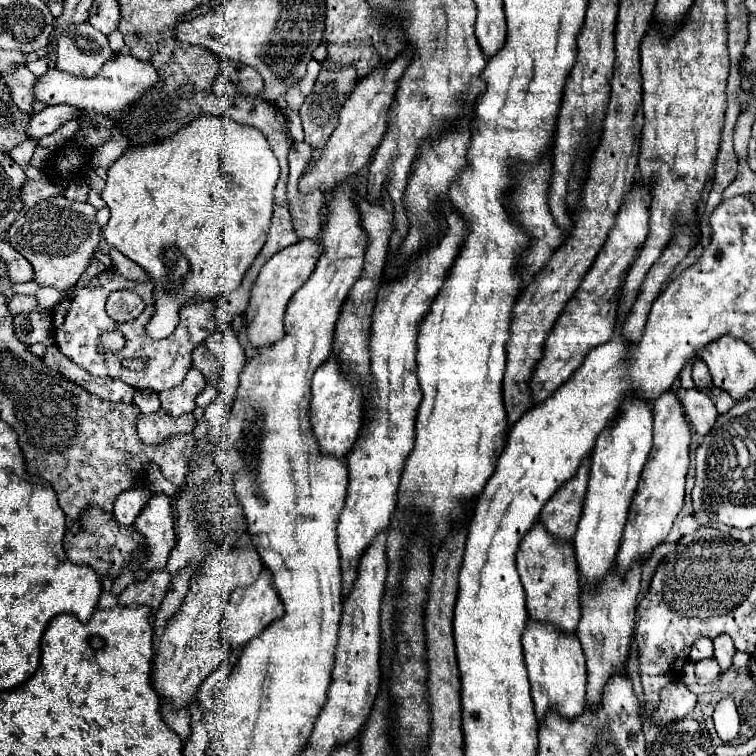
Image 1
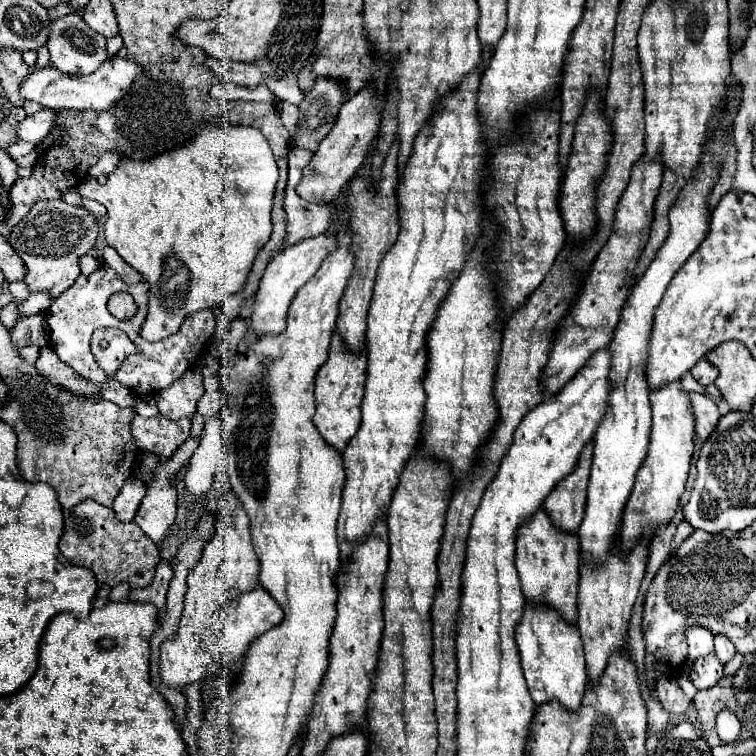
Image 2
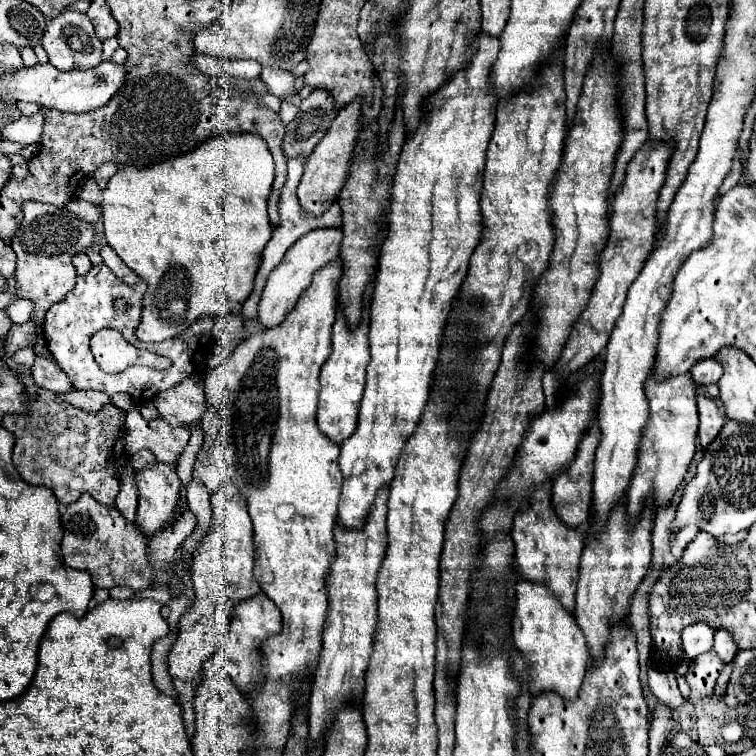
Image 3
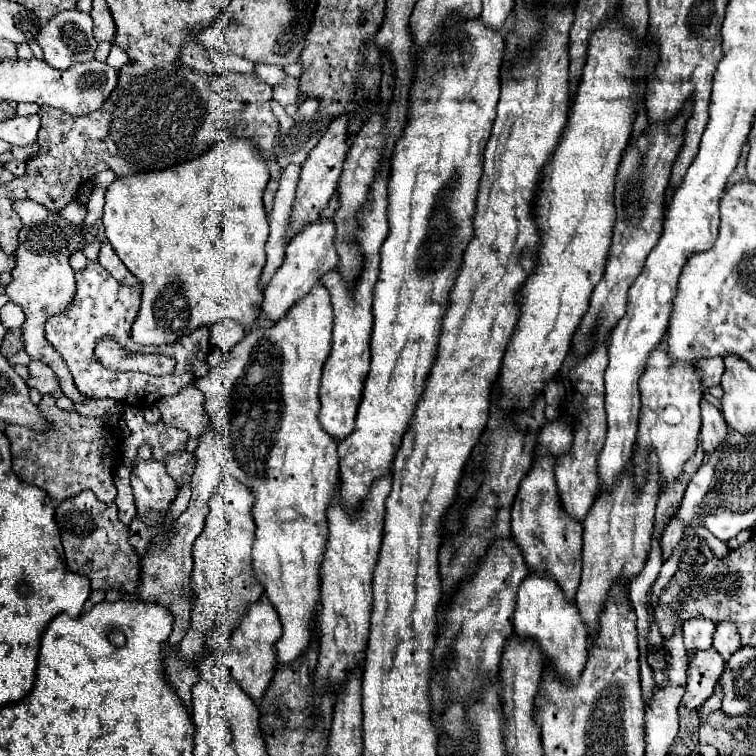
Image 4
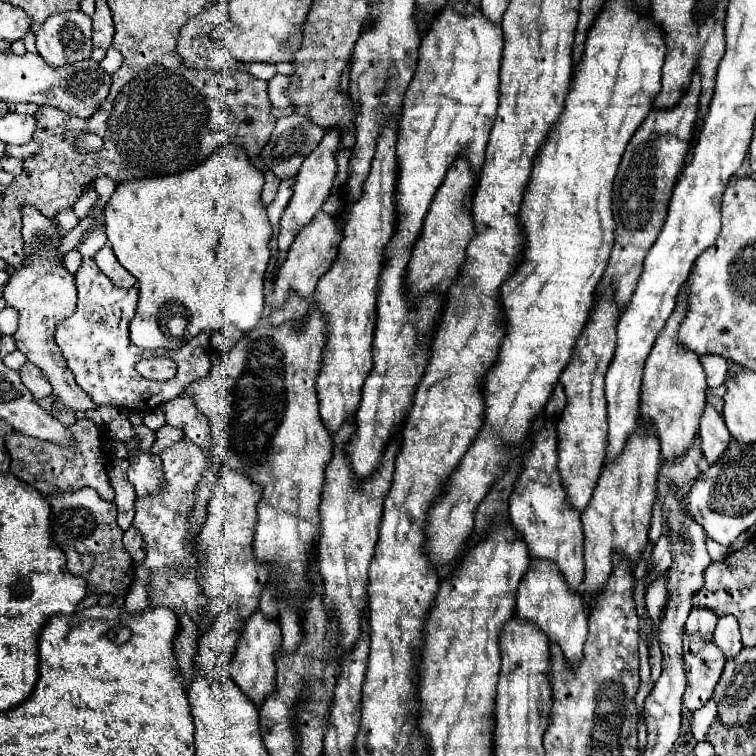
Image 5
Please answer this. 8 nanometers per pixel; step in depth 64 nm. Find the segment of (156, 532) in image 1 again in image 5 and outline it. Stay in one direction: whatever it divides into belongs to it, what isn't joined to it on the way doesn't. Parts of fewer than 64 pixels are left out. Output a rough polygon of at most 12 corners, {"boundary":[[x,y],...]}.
{"boundary":[[130,452],[128,480],[136,496],[160,490],[160,458]]}

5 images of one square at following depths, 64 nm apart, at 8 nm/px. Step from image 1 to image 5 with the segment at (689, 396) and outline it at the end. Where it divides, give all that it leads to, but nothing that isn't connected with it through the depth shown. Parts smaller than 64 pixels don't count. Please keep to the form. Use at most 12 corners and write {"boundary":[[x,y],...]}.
{"boundary":[[708,404],[700,422],[702,454],[720,462],[732,436]]}

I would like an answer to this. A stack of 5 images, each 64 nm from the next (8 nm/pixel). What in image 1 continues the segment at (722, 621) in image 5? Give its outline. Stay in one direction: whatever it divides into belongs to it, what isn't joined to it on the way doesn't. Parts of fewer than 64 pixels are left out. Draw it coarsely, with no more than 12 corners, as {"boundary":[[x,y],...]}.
{"boundary":[[724,634],[714,638],[714,658],[726,672],[736,654],[734,642]]}

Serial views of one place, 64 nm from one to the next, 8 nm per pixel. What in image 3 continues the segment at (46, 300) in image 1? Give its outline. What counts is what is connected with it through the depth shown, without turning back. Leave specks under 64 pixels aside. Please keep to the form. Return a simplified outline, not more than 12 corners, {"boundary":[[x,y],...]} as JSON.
{"boundary":[[12,300],[6,314],[12,324],[30,320],[32,306],[28,302]]}

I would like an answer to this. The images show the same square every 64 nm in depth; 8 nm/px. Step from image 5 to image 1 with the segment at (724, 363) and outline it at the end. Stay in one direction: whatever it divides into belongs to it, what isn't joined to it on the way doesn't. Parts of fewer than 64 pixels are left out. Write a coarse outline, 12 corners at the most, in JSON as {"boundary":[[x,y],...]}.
{"boundary":[[704,360],[692,366],[692,378],[698,388],[710,388],[712,376]]}

